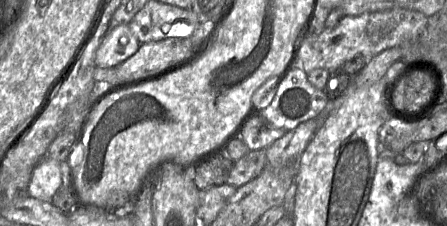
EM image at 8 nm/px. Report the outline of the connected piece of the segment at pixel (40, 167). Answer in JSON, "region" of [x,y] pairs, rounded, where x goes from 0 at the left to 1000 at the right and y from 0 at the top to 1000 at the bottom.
{"region":[[[98,699],[74,748],[60,867],[96,894],[112,894],[139,823],[134,712]]]}

